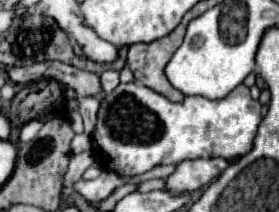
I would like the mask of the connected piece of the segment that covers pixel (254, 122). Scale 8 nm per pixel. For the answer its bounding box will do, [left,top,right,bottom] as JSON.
[92,82,262,176]

